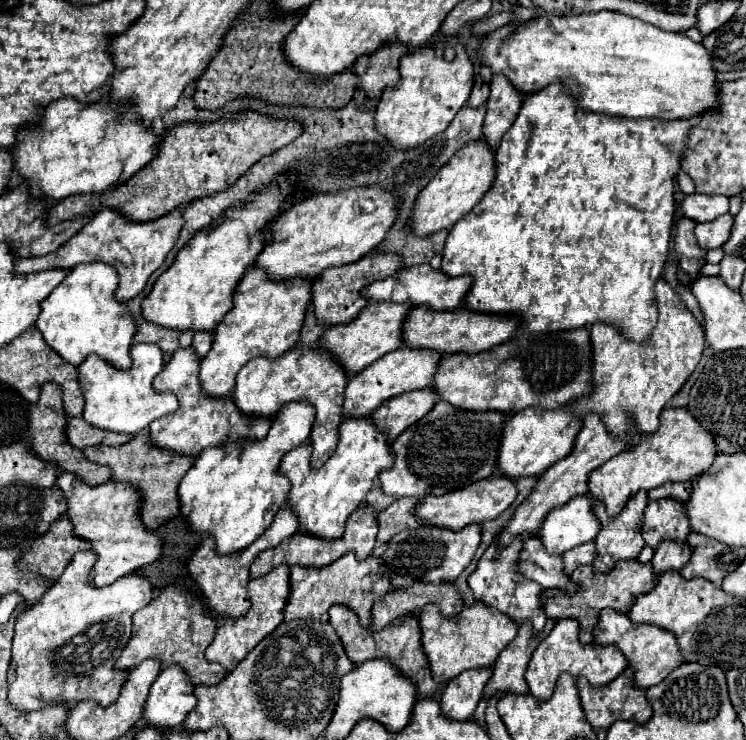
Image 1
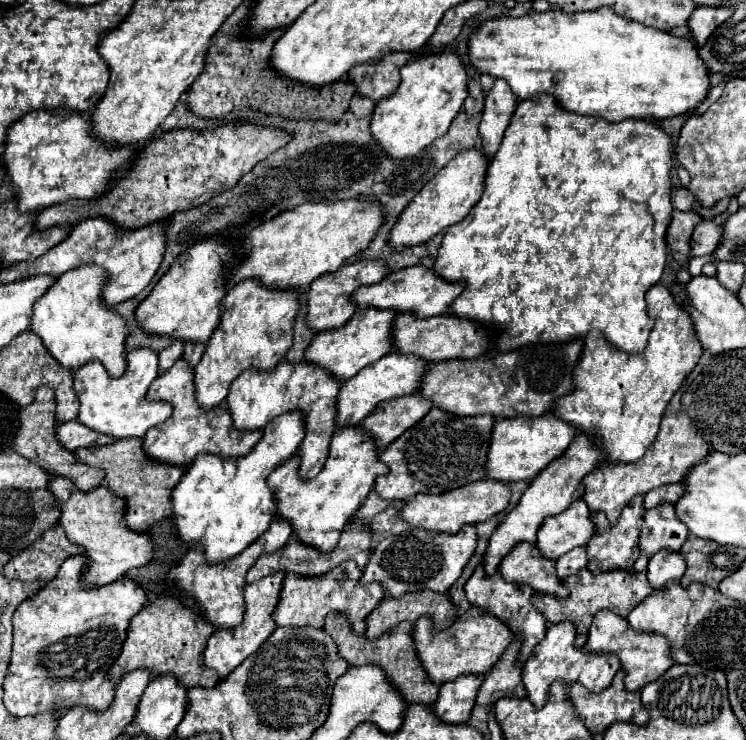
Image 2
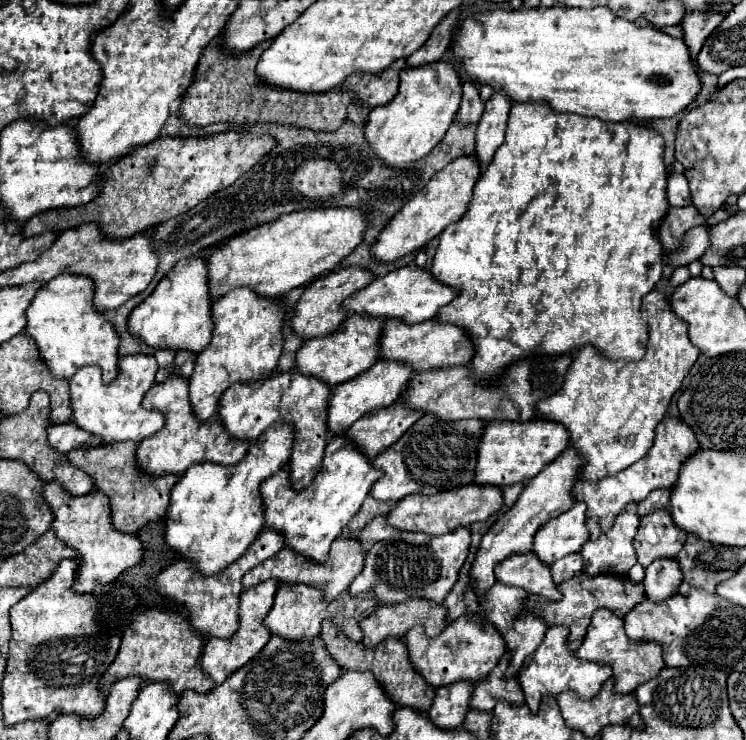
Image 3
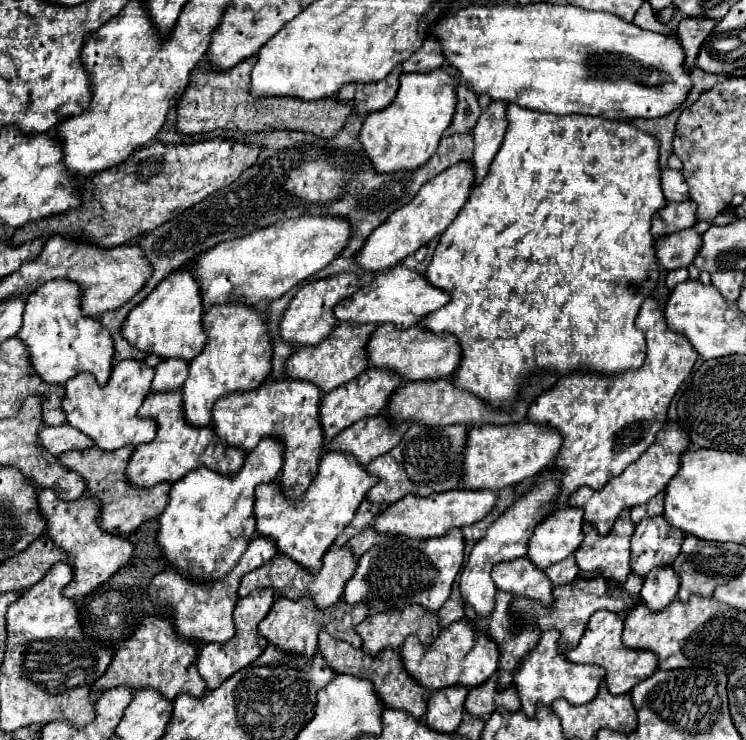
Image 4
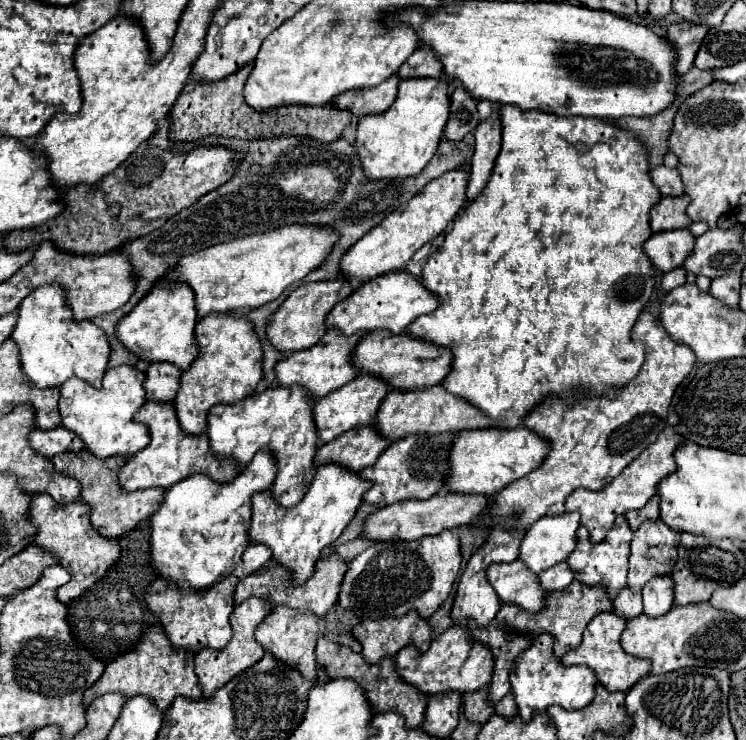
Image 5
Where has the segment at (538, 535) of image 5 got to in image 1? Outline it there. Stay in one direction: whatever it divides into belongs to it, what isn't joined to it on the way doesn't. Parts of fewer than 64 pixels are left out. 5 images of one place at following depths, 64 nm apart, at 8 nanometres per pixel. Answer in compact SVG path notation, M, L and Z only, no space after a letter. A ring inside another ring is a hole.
M576 496L544 518L540 528L540 540L548 554L562 556L574 546L594 540L598 530L600 522L592 514L590 498Z

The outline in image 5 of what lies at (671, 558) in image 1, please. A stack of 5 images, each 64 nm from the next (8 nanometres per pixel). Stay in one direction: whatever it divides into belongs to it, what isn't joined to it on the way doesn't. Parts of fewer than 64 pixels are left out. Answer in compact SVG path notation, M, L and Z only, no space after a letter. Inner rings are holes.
M656 578L650 580L642 588L642 600L644 600L644 614L648 618L664 616L672 608L672 578Z

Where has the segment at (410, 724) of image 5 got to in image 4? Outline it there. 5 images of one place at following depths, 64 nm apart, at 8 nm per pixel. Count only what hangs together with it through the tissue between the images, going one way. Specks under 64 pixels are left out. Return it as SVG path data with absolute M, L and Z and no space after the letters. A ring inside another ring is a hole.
M320 632L320 636L318 636L318 652L324 656L326 664L328 664L336 674L352 674L352 676L370 680L370 682L374 684L376 696L380 698L380 702L382 702L386 708L404 710L404 712L412 714L416 720L420 720L420 718L426 714L426 706L428 706L430 692L428 692L426 688L422 688L420 684L416 684L416 682L408 676L408 672L406 672L404 666L402 666L402 660L400 660L400 652L398 652L398 650L384 650L384 652L380 652L380 656L372 658L372 656L366 656L362 650L352 648L348 642L334 640L334 638L328 636L326 632Z

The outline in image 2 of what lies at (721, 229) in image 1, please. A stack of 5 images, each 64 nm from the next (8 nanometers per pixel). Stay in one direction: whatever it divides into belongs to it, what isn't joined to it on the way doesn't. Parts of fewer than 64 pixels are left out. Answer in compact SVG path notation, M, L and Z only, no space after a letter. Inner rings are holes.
M712 220L700 222L694 232L692 232L692 242L690 242L690 256L706 256L716 248L716 240L720 240L720 226L714 224Z

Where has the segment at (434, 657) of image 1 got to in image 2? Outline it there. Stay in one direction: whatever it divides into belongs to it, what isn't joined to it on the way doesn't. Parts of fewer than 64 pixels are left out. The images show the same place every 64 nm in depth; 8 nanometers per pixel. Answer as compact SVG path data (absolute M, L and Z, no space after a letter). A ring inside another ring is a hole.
M468 610L444 632L432 632L432 624L428 624L428 620L418 620L412 638L416 644L416 656L422 662L428 678L434 684L444 684L464 674L480 676L490 672L506 646L512 642L512 632L508 632L508 628L504 628L504 624L494 620L490 614Z

